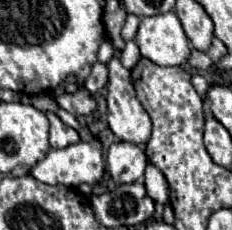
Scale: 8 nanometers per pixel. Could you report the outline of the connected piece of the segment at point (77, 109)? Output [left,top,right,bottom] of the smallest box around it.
[55,88,95,116]

